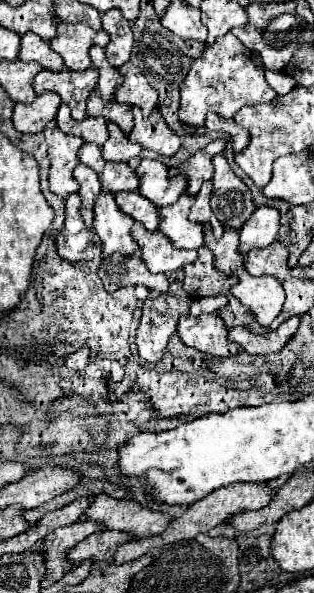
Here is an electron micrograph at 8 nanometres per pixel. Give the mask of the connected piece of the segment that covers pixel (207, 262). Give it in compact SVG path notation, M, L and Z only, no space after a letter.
M207 247L199 249L199 257L195 263L185 265L185 281L183 281L183 289L193 295L193 297L209 297L209 295L229 295L229 287L223 287L223 291L215 291L211 285L215 281L231 281L231 285L235 285L233 277L223 277L215 271L213 267L213 255Z

